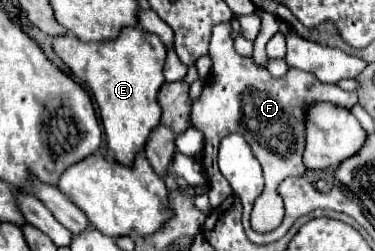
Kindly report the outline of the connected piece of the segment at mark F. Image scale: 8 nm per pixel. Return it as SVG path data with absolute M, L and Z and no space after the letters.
M217 23L213 27L209 41L209 57L213 61L213 73L205 81L201 97L193 101L191 123L205 135L205 151L203 151L205 155L201 163L205 167L205 175L211 187L209 189L211 207L219 207L231 195L229 183L217 167L219 143L223 137L239 133L253 149L253 155L257 157L265 173L267 189L261 193L259 199L267 199L269 215L281 215L281 197L277 193L279 183L287 177L303 177L307 173L307 167L303 165L303 151L305 151L305 119L309 107L319 101L327 101L337 107L351 109L357 103L357 93L343 91L337 85L321 83L315 75L295 67L291 67L287 75L279 79L271 77L267 69L257 67L249 57L237 55L229 23Z

